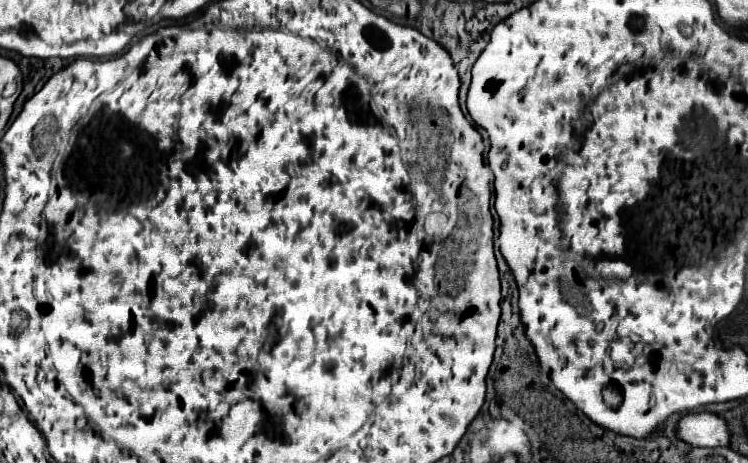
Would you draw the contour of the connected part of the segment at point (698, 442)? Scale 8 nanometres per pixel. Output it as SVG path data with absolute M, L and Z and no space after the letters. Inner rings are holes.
M709 412L685 414L677 422L675 432L679 434L679 440L689 446L729 446L731 438L725 420Z

